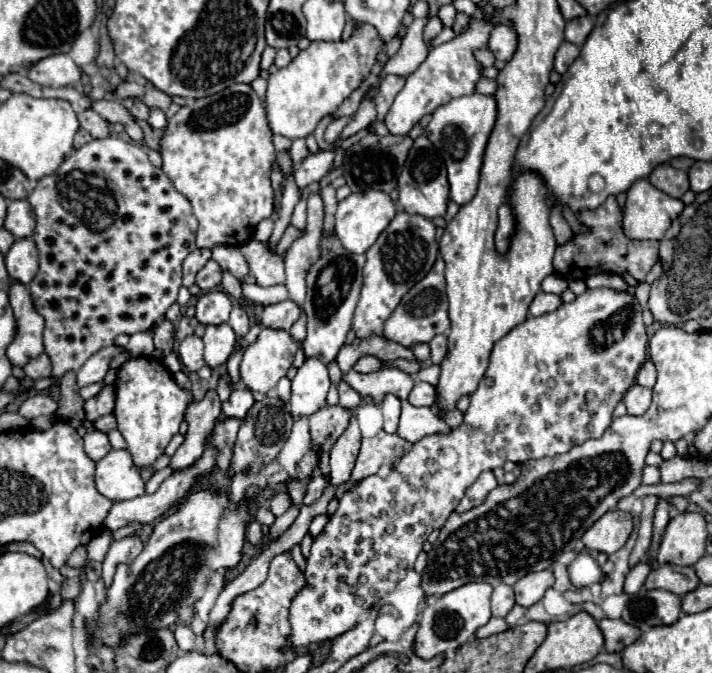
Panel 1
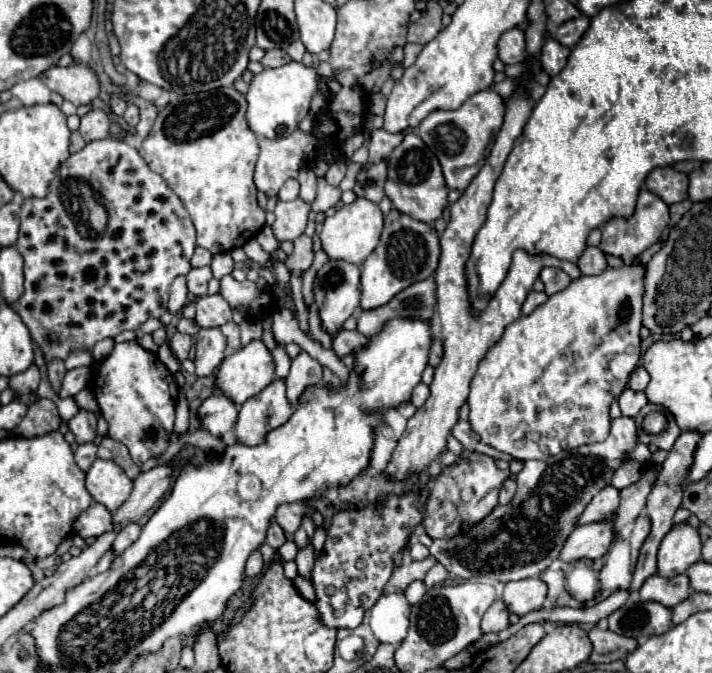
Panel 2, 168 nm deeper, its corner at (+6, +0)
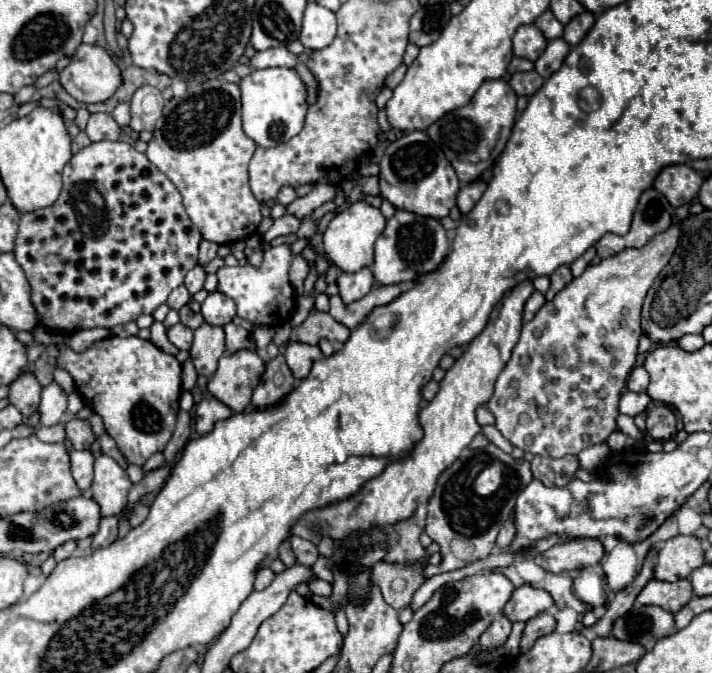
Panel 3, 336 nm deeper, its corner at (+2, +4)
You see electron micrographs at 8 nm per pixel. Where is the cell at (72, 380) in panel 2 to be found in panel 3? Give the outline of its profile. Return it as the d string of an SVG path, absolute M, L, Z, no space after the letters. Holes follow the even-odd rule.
M56 382L44 386L42 402L38 406L42 426L54 426L60 422L60 416L66 412L66 398L68 398L68 394Z

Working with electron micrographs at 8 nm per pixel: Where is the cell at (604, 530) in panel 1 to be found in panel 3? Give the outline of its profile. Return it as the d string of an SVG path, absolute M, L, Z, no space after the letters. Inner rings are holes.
M598 538L562 540L538 556L538 564L550 572L566 572L586 566L596 566L604 556L604 546Z

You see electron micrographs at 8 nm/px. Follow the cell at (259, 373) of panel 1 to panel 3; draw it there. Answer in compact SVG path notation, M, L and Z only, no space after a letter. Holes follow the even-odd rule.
M238 350L234 354L224 354L218 362L216 374L208 382L208 390L234 412L244 412L264 370L266 364L258 352Z

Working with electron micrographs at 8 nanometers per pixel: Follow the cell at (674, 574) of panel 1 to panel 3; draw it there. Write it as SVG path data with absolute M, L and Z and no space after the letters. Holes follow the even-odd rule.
M652 578L644 590L638 594L640 604L654 604L660 608L666 608L668 612L676 614L682 606L686 606L692 598L692 584L690 580L682 578L676 582L662 582Z

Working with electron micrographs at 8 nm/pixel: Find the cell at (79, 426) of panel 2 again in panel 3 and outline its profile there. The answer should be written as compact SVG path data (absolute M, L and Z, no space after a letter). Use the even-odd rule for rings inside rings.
M72 418L70 422L66 422L66 436L72 440L72 446L76 450L90 448L96 438L90 428L90 420L80 420L80 418Z

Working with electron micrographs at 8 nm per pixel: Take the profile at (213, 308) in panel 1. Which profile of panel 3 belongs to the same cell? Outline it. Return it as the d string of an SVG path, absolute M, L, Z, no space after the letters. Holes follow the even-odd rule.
M214 290L202 302L202 316L212 326L224 326L236 318L236 304L226 294Z

